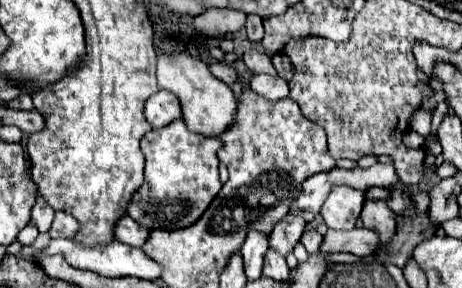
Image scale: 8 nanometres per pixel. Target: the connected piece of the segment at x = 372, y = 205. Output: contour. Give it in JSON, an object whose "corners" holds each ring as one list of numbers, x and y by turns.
{"corners":[[368,199,364,203,364,209,362,209,362,225,366,229,372,229,372,231,378,231,380,235,380,247,384,243,388,243,396,231,396,213,388,207,386,199]]}

